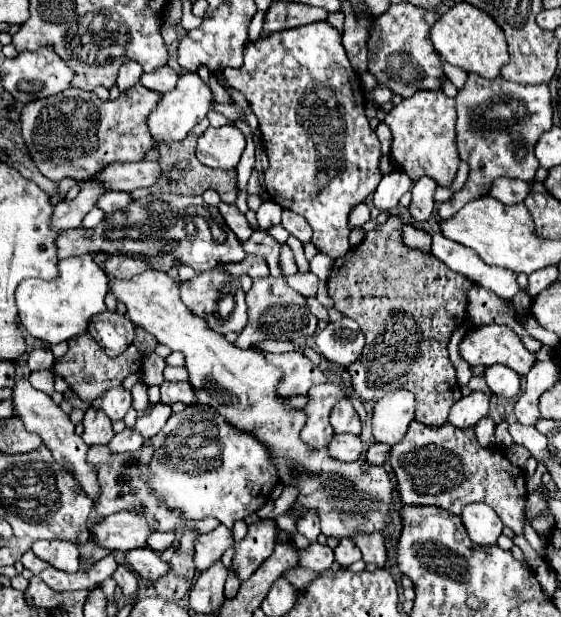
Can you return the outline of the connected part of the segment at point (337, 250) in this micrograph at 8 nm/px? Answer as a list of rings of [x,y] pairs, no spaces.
[[[324,21],[324,23],[310,23],[310,25],[298,27],[298,29],[286,29],[286,31],[280,31],[280,33],[274,33],[274,37],[272,35],[260,37],[256,41],[246,43],[246,49],[244,49],[244,65],[240,69],[226,69],[224,77],[230,83],[230,87],[238,89],[246,97],[246,101],[250,103],[252,113],[258,117],[260,133],[262,133],[262,141],[264,141],[264,151],[266,151],[268,163],[270,163],[268,169],[264,171],[264,187],[266,187],[270,199],[274,203],[278,203],[280,207],[290,209],[290,211],[302,215],[310,223],[310,227],[314,231],[310,243],[316,245],[316,249],[320,253],[324,253],[324,255],[328,255],[332,259],[338,259],[338,257],[346,255],[348,249],[350,249],[350,243],[348,243],[348,235],[350,235],[348,213],[350,213],[350,209],[354,205],[366,201],[366,197],[370,197],[376,191],[376,187],[378,187],[378,183],[382,179],[382,175],[378,171],[378,163],[380,163],[382,153],[380,153],[380,141],[378,141],[376,133],[370,129],[370,123],[368,123],[368,119],[364,115],[366,97],[364,97],[364,91],[362,91],[362,85],[360,85],[360,77],[352,69],[352,65],[350,65],[350,61],[346,57],[346,51],[342,47],[342,35]]]

